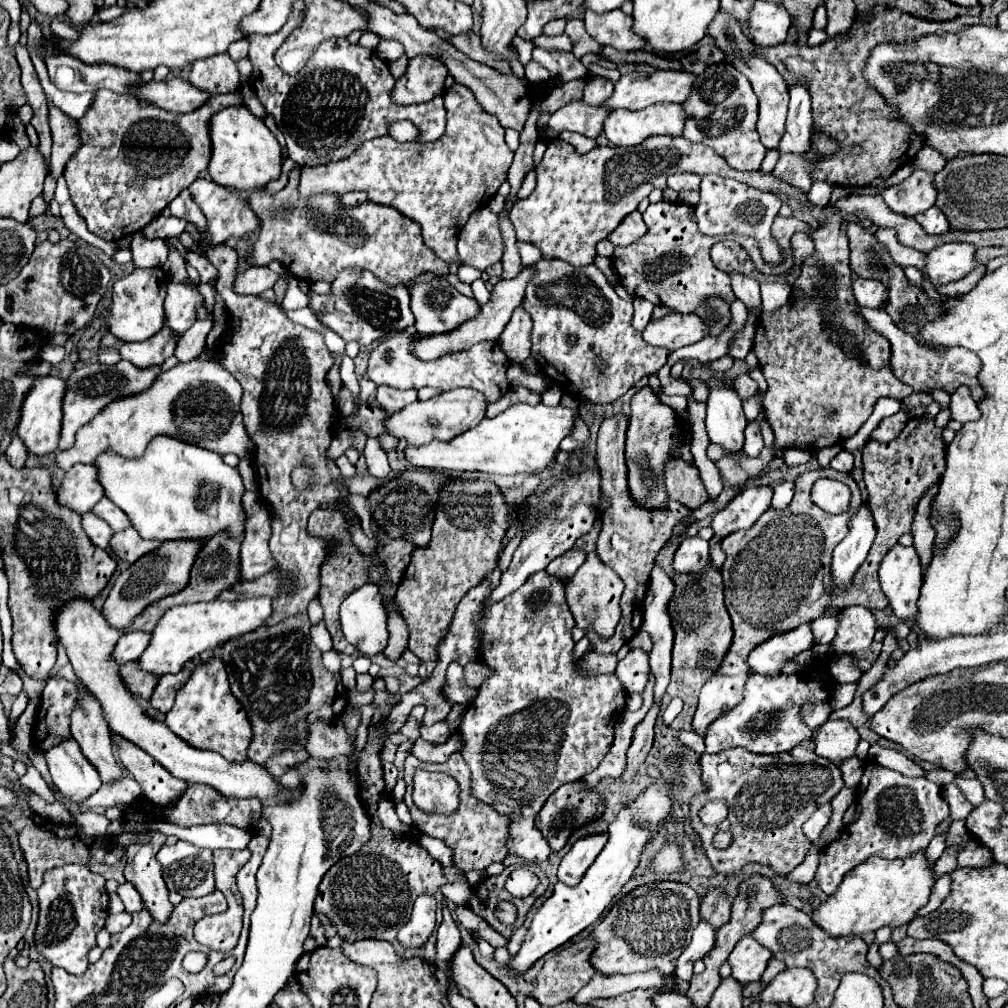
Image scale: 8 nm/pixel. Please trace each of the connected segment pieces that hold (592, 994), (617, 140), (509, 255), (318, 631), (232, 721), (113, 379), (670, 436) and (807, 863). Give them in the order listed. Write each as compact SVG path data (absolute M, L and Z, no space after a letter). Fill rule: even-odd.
M650 970L644 974L616 974L616 976L602 976L602 974L594 974L592 980L584 986L584 990L580 990L574 996L576 1004L588 1004L594 998L602 998L602 996L618 996L624 994L628 990L636 990L636 988L662 988L662 984L666 984L666 976L660 974L658 970Z
M654 104L644 110L614 110L604 120L604 134L614 146L636 146L648 136L680 136L684 112L680 104Z
M500 218L500 232L502 232L502 238L504 238L504 258L502 258L502 274L500 278L502 280L510 280L510 278L516 278L520 272L522 272L522 262L520 262L520 254L518 254L518 248L516 248L516 232L514 232L514 226L510 220L506 218Z
M323 620L317 625L311 626L310 638L321 652L333 649L332 638Z
M218 656L208 658L178 690L172 710L166 714L164 724L184 742L200 750L214 750L228 762L248 760L248 746L252 736L252 724L244 712L244 706L232 696L224 662Z
M120 360L114 366L104 366L104 364L84 364L78 366L70 372L70 376L66 378L66 392L64 392L64 422L62 422L62 430L60 430L60 450L66 450L74 444L74 434L80 426L88 424L92 420L92 416L96 416L102 408L106 408L112 400L118 398L126 398L132 394L138 394L146 388L152 386L154 378L160 374L160 368L146 368L146 370L138 370L134 368L130 362Z
M650 386L638 390L632 396L632 412L630 426L626 434L626 464L628 464L628 488L632 488L632 496L640 500L640 504L648 504L648 508L662 506L668 502L668 492L664 488L664 464L676 456L692 464L692 454L688 448L688 432L684 430L678 414L662 404L658 396L650 390Z
M812 846L808 858L800 864L800 868L794 868L794 870L788 874L788 880L790 880L790 882L798 882L798 884L808 884L808 882L812 882L812 878L814 878L816 866L818 866L818 852L816 852L816 848Z

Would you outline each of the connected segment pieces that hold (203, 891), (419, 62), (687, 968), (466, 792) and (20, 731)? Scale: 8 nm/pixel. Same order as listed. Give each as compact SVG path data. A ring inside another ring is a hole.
M178 840L174 846L164 846L158 852L158 862L162 864L162 876L166 888L170 892L178 892L184 898L200 898L214 890L214 864L212 864L212 850L196 848L184 840Z
M430 56L412 58L408 70L402 78L396 80L396 88L392 90L392 98L398 104L422 104L432 100L432 96L440 96L444 92L444 78L448 70L444 64Z
M700 920L700 924L698 924L698 926L694 928L694 932L692 932L690 944L684 948L684 952L682 952L680 958L678 958L678 964L676 964L676 972L674 972L674 974L676 974L678 978L690 982L690 978L692 978L692 964L712 950L714 940L716 940L714 928L712 928L708 922Z
M460 752L452 754L444 764L430 764L430 762L422 762L418 758L414 758L412 754L406 758L404 762L404 776L408 782L408 788L404 795L404 802L410 808L410 814L414 818L414 826L432 836L432 838L440 838L446 842L448 848L454 850L454 862L460 870L470 872L470 870L486 870L492 862L502 862L508 856L508 848L506 848L506 838L508 838L508 818L500 816L492 806L482 804L480 800L470 796L470 772L468 766L462 758ZM416 768L424 768L428 772L444 772L448 776L452 776L460 788L462 788L462 796L460 796L460 808L452 814L452 816L432 816L430 812L420 812L420 808L416 808L414 800L412 800L413 776Z
M40 698L30 700L28 708L24 710L24 714L18 718L14 730L12 730L11 746L20 752L28 753L33 748L32 742L32 726L36 720L36 710L38 710Z

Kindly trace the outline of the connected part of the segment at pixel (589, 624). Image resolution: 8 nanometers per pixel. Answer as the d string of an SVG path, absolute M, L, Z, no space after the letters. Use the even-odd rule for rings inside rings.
M590 552L586 562L578 568L576 576L570 578L568 588L566 588L566 600L570 606L570 612L574 616L574 622L578 628L588 630L592 628L592 632L596 632L598 636L612 636L614 628L620 620L620 596L622 596L624 584L622 580L600 562L600 558Z

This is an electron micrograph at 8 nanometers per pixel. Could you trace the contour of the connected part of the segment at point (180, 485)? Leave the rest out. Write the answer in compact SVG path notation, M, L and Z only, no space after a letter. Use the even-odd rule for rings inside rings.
M158 436L156 440L152 440L152 444L148 444L148 452L144 452L144 456L128 458L128 456L120 456L118 452L104 450L100 456L96 456L94 468L98 470L100 484L104 486L104 496L112 500L128 516L128 520L140 532L142 538L166 542L166 540L196 540L196 538L206 540L222 530L228 530L232 536L244 534L246 516L240 502L244 492L242 478L238 470L226 466L222 462L222 456L218 456L216 452L208 452L192 444L184 444L180 440L172 440L170 436ZM202 482L212 482L218 488L218 494L214 498L214 504L208 504L206 508L200 510L198 492Z

